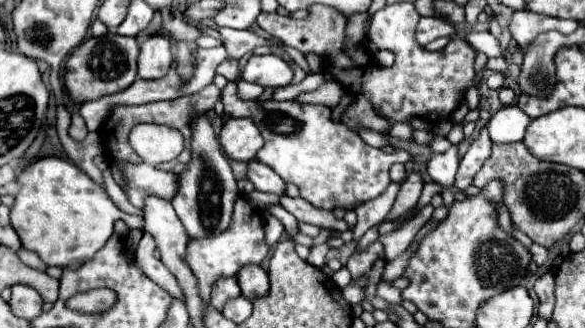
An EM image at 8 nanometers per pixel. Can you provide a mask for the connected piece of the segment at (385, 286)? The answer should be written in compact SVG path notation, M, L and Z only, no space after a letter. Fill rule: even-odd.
M379 281L379 285L377 285L377 295L379 297L383 297L383 299L387 299L389 303L401 303L401 295L397 293L397 287L393 287L391 285L391 281Z

